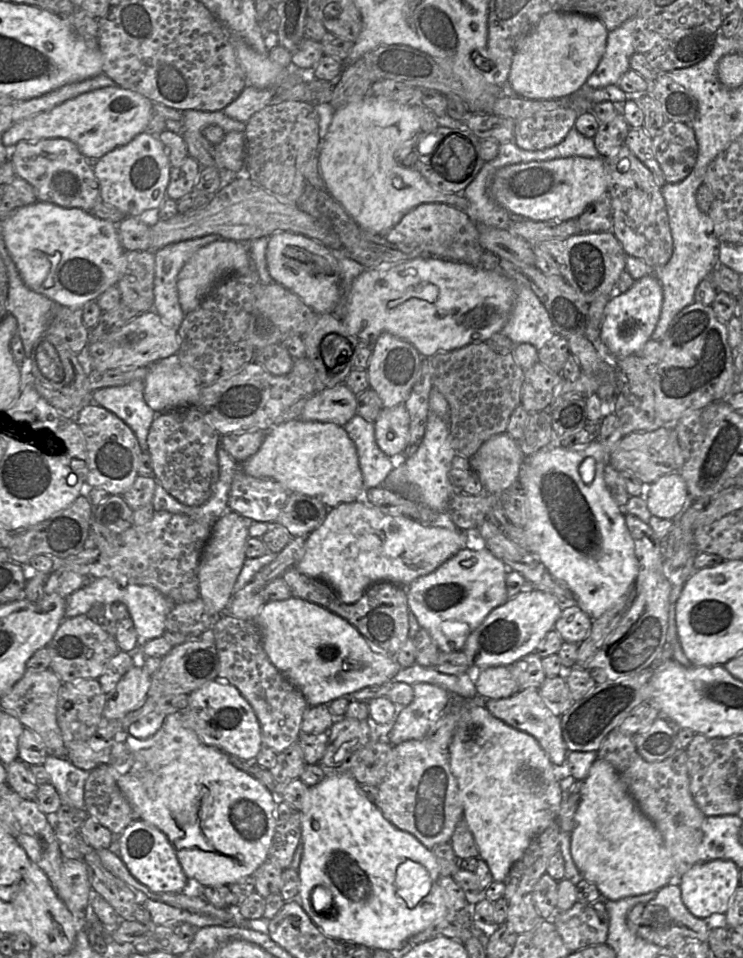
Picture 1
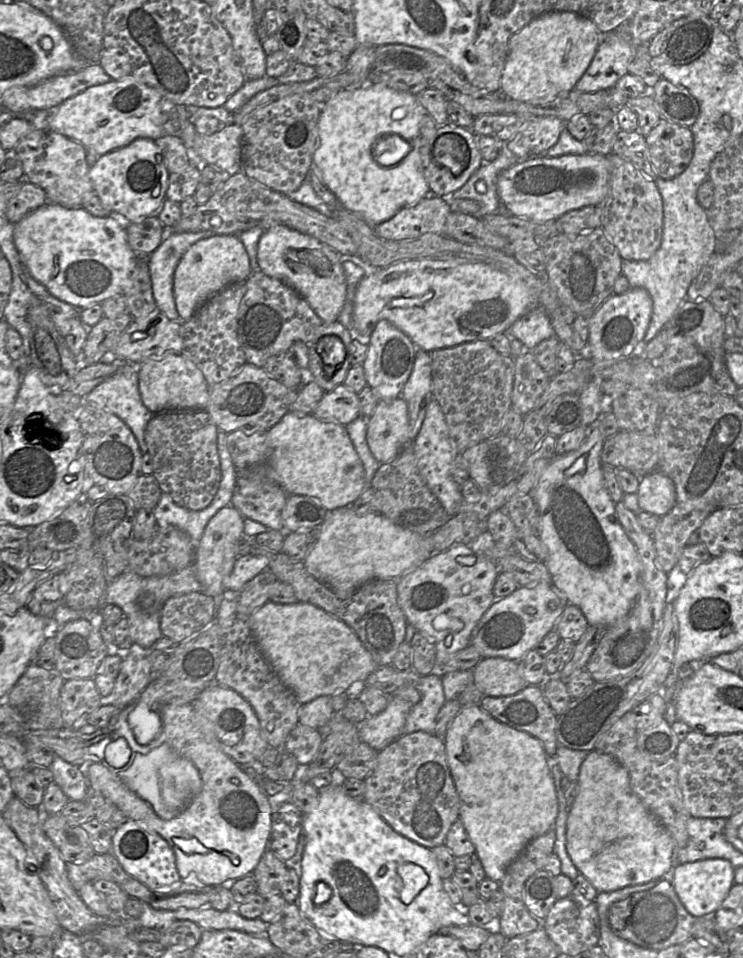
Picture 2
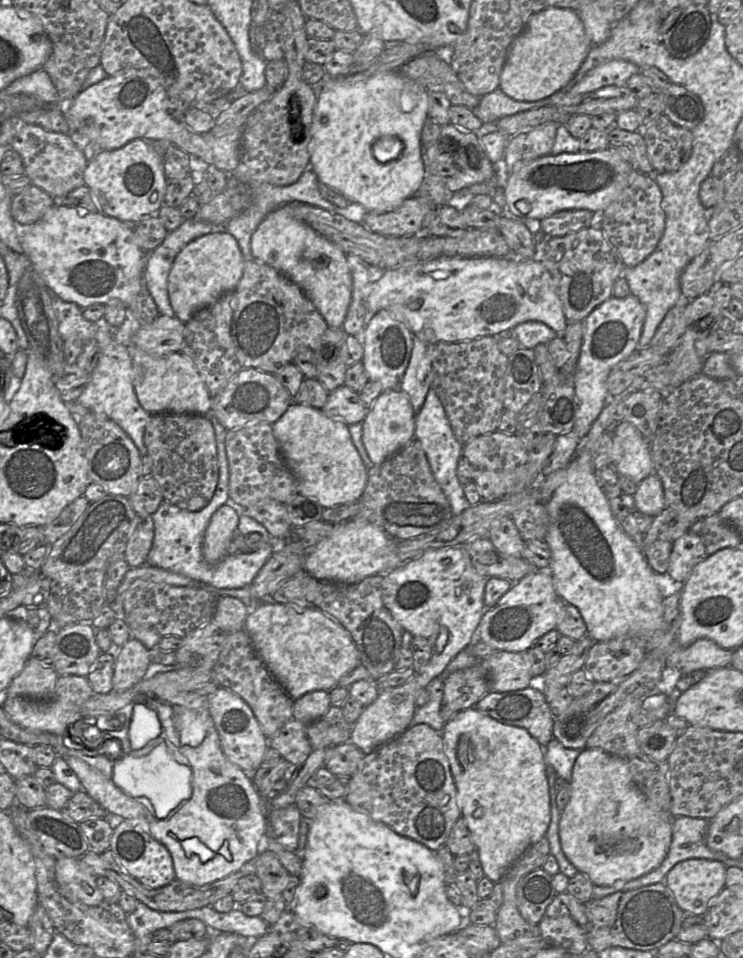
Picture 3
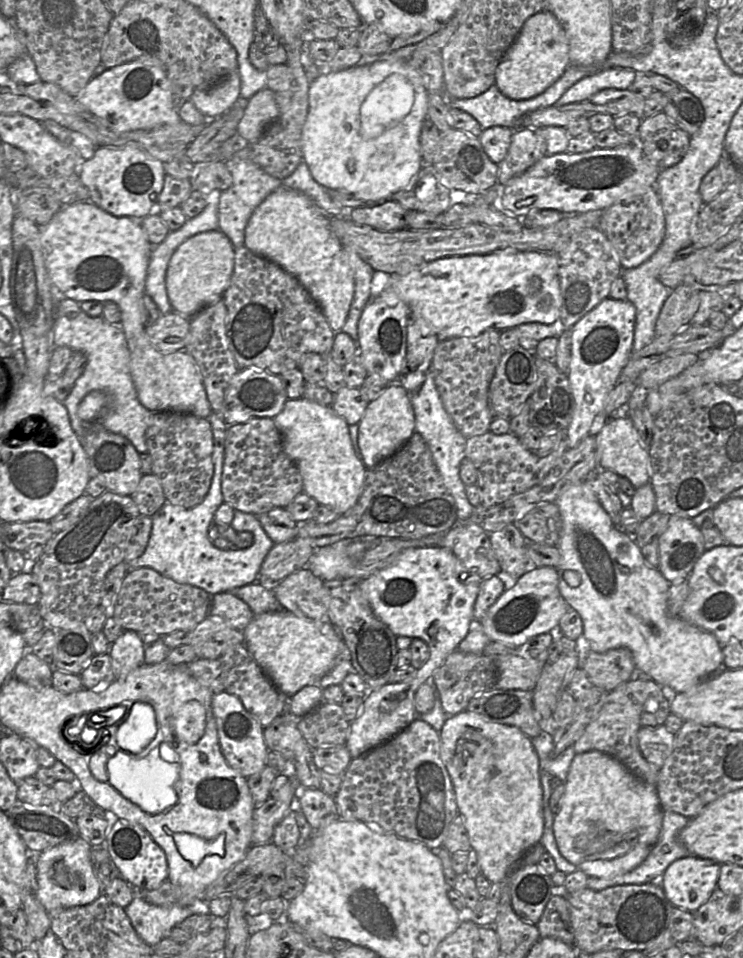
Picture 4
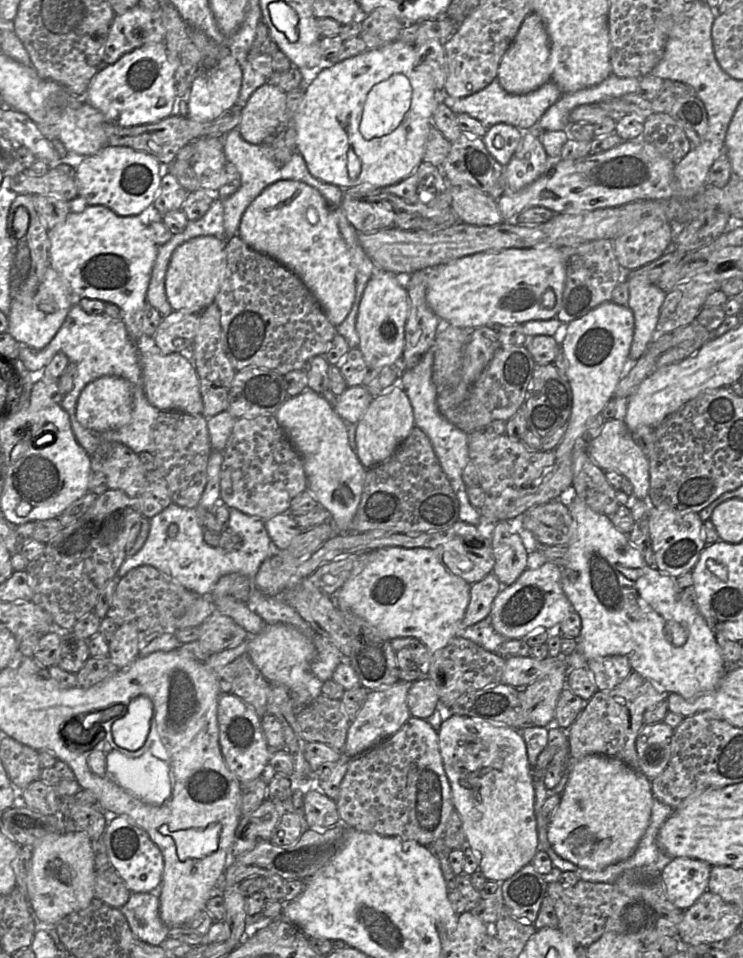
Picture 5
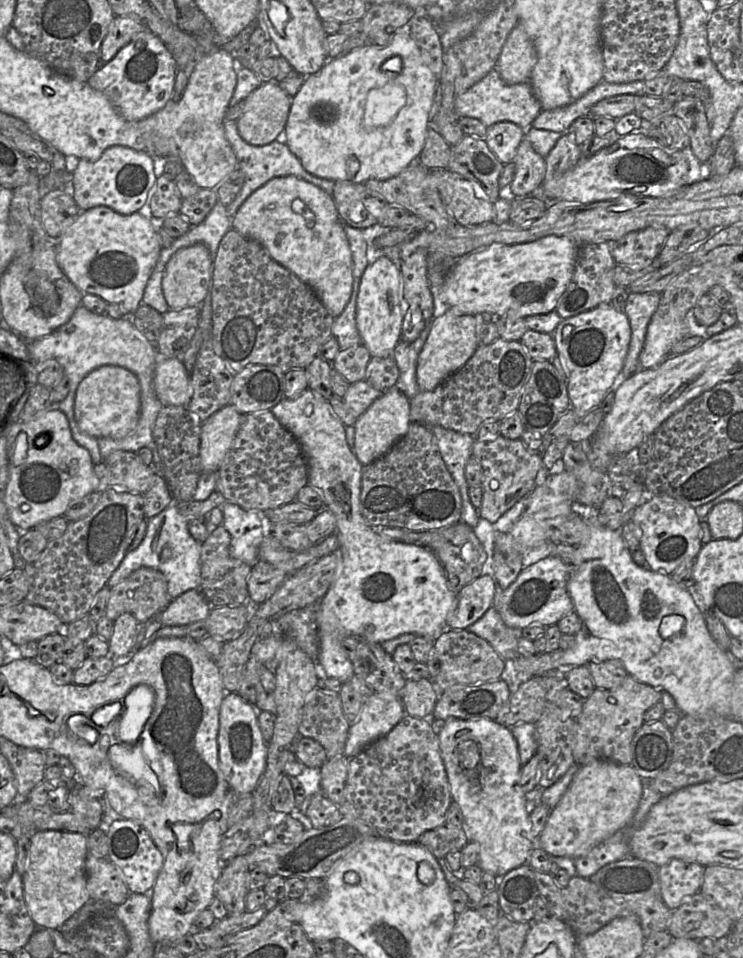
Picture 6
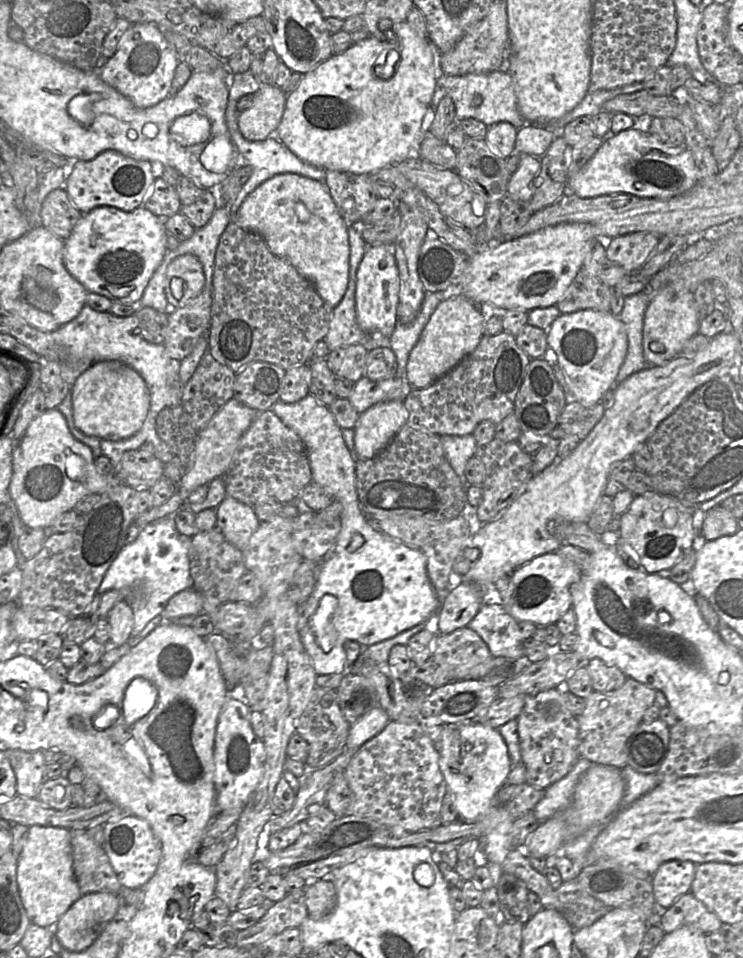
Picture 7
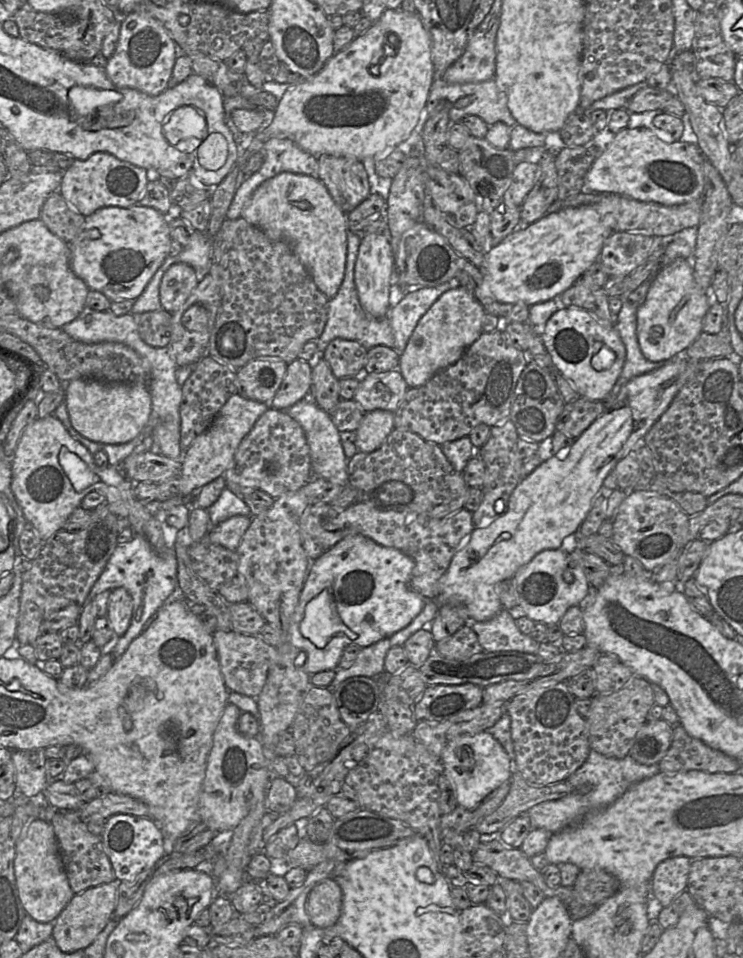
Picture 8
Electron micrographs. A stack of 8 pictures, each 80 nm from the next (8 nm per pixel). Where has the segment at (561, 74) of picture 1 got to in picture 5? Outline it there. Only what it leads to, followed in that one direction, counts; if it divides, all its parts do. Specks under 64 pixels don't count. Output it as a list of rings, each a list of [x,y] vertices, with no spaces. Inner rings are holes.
[[[531,13],[522,22],[513,42],[503,55],[498,68],[497,79],[502,88],[513,95],[530,93],[551,81],[550,39],[543,19]]]

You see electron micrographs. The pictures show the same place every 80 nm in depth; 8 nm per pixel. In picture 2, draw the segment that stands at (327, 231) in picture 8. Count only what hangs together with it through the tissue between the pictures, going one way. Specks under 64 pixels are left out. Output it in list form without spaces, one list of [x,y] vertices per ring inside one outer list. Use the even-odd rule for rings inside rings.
[[[285,225],[265,230],[257,246],[260,270],[292,287],[324,323],[337,321],[346,298],[346,278],[340,257],[326,243]]]

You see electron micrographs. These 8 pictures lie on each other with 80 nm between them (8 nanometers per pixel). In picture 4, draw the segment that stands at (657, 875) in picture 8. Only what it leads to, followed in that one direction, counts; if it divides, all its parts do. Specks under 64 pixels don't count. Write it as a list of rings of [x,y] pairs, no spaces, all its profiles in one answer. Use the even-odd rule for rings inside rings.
[[[690,855],[672,862],[660,878],[667,900],[691,913],[704,905],[717,889],[720,864]]]

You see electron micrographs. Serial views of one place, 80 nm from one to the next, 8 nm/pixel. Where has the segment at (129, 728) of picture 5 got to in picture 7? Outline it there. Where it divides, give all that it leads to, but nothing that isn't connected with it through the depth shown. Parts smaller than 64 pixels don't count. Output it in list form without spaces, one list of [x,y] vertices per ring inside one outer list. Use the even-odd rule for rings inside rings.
[[[144,678],[133,679],[124,693],[123,715],[128,726],[144,717],[154,707],[158,697],[156,686]]]

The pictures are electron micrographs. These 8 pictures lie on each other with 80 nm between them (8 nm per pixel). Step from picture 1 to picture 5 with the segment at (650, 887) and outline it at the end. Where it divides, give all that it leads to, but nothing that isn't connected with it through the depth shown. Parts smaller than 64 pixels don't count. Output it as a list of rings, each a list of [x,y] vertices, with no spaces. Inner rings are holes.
[[[590,754],[572,761],[559,806],[549,822],[547,838],[554,851],[579,868],[600,871],[609,865],[628,859],[636,850],[651,819],[654,803],[651,780],[617,758]]]

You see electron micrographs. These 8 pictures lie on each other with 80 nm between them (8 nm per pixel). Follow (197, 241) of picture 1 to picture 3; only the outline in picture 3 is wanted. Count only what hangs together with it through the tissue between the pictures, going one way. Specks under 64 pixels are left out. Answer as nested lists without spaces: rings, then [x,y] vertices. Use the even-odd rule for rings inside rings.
[[[184,219],[177,229],[167,233],[158,247],[151,252],[145,252],[143,283],[157,305],[160,315],[175,316],[168,296],[168,276],[178,253],[190,241],[222,231],[225,231],[224,226],[197,219]]]

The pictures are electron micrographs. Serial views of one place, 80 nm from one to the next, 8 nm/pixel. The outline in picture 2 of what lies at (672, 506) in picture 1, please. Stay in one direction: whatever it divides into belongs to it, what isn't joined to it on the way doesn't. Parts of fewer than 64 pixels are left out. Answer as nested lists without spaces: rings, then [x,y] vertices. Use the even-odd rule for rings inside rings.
[[[658,470],[640,477],[636,495],[640,509],[657,516],[666,515],[677,504],[673,481]]]

